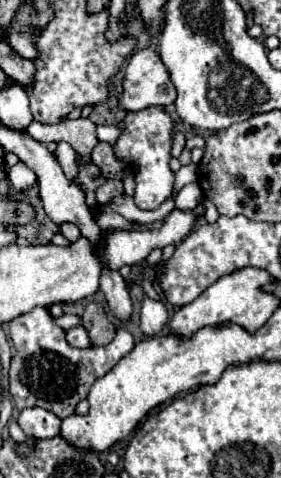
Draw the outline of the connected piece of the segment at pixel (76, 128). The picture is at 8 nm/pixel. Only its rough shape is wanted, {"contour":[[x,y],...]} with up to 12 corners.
{"contour":[[66,120],[26,130],[38,142],[68,142],[80,156],[98,144],[90,120]]}

